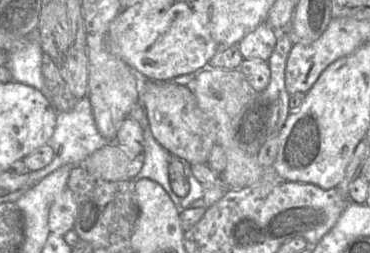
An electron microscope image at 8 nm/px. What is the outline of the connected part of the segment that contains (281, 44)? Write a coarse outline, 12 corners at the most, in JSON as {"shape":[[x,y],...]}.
{"shape":[[279,31],[268,86],[233,121],[234,138],[257,156],[290,114],[285,68],[292,46]]}

